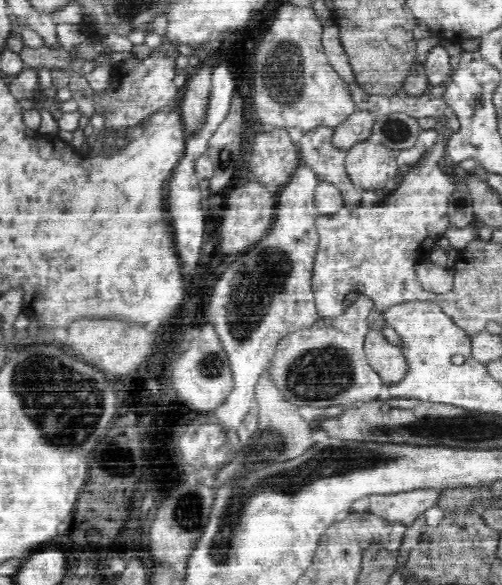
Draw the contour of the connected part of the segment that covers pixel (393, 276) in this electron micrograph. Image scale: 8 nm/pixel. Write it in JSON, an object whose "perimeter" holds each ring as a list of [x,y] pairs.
{"perimeter":[[[438,119],[435,129],[437,137],[433,147],[412,171],[403,175],[400,185],[390,192],[391,198],[385,201],[385,205],[362,204],[353,211],[343,205],[337,213],[320,215],[313,221],[319,239],[312,267],[312,286],[320,317],[337,317],[349,303],[357,301],[363,295],[370,297],[374,301],[374,307],[380,312],[389,305],[405,301],[434,301],[435,294],[423,289],[416,274],[415,263],[428,257],[435,242],[443,236],[443,231],[450,221],[450,197],[456,189],[452,176],[444,173],[439,167],[439,161],[446,155],[447,142],[454,132],[445,126],[442,119]]]}

